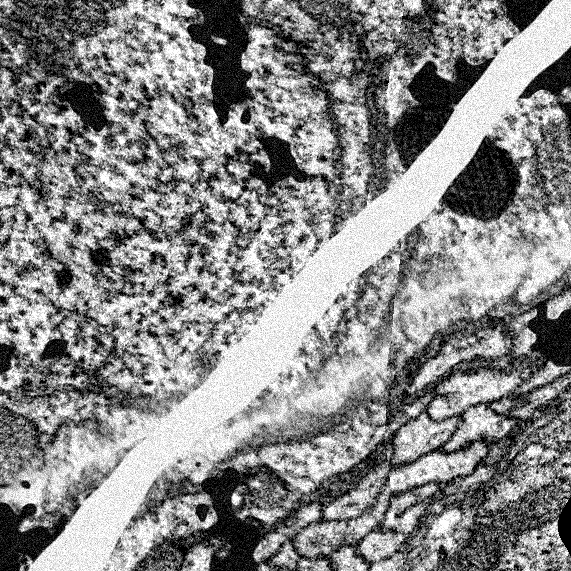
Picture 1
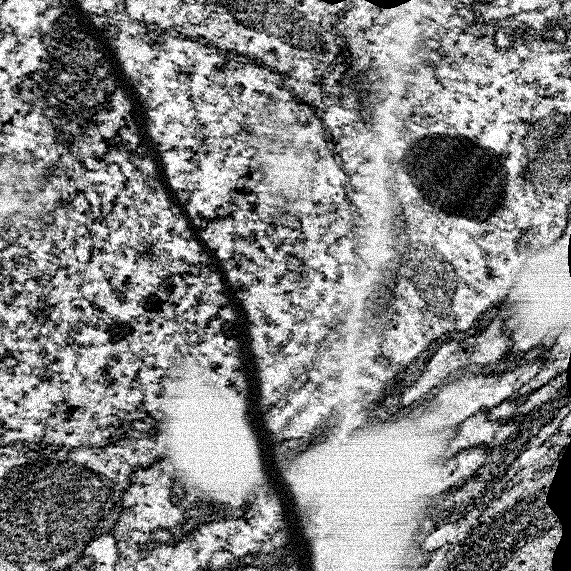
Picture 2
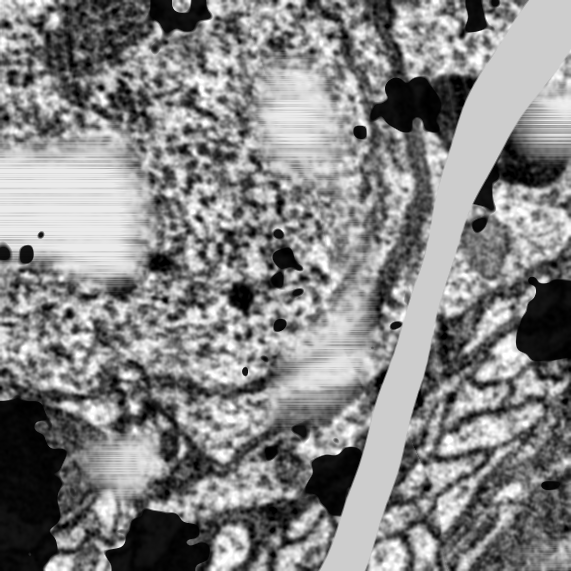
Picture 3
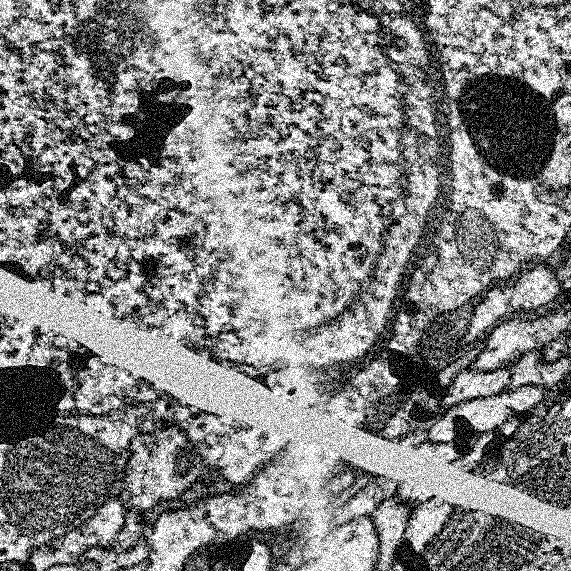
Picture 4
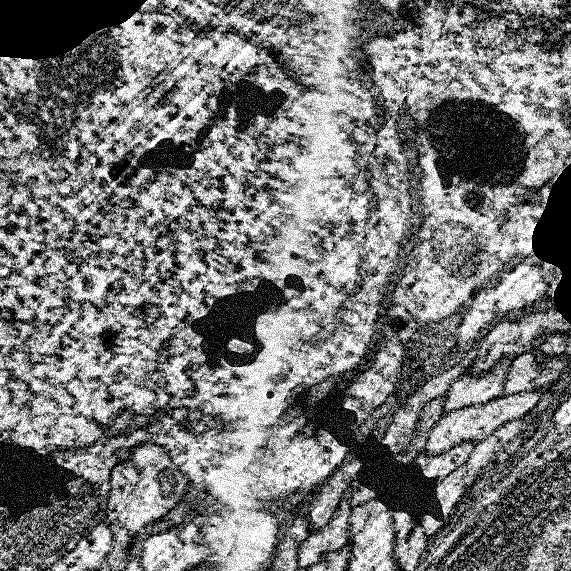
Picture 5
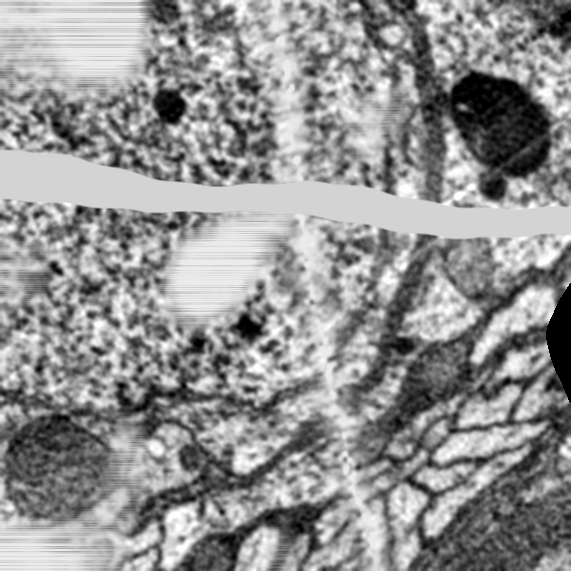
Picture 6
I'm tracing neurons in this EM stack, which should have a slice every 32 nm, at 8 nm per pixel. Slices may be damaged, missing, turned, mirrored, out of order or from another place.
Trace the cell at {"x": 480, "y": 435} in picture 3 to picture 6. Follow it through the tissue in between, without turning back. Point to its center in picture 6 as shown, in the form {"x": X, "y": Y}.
{"x": 481, "y": 444}

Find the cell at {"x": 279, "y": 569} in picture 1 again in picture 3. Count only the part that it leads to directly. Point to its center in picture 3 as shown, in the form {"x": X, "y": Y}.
{"x": 300, "y": 557}

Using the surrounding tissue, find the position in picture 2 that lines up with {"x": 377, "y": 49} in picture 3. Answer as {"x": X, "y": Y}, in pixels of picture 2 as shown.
{"x": 357, "y": 133}

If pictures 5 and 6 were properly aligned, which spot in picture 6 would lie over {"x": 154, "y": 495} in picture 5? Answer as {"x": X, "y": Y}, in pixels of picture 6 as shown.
{"x": 176, "y": 470}

